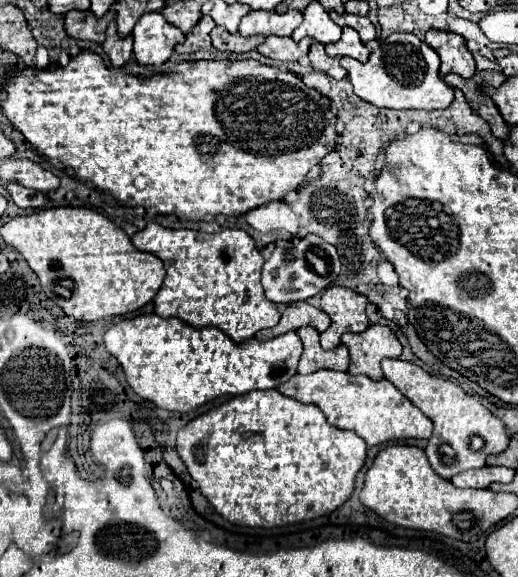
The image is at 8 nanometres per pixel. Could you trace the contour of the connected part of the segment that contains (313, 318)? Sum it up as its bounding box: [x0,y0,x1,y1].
[256,301,330,341]

